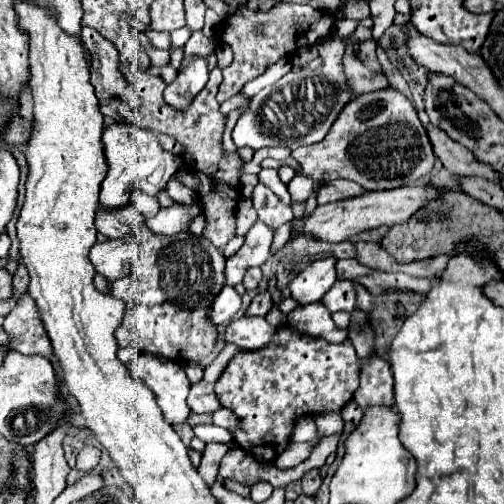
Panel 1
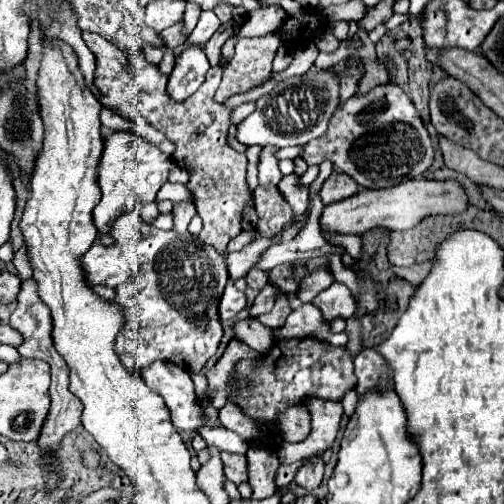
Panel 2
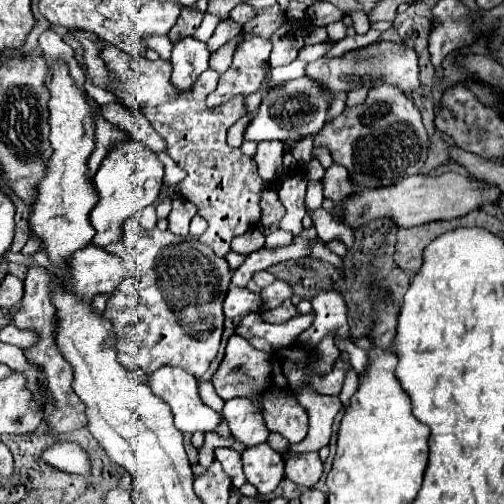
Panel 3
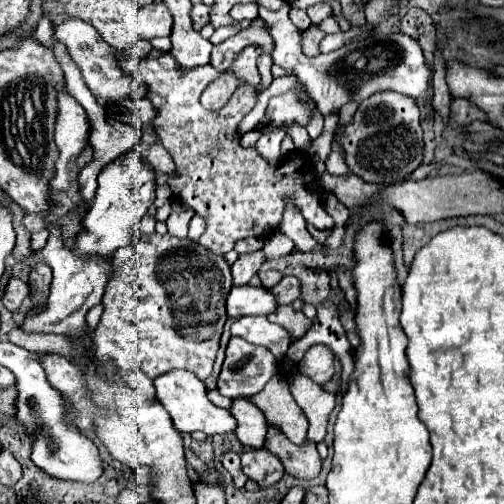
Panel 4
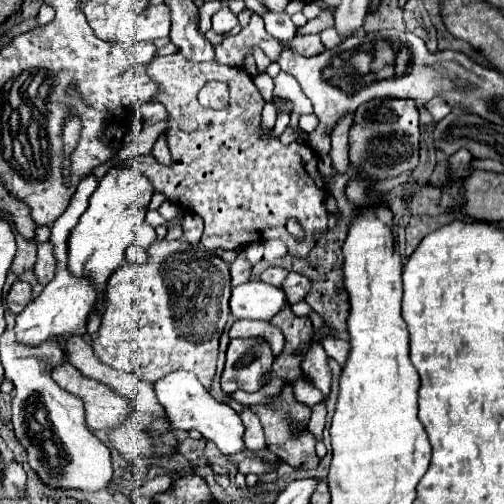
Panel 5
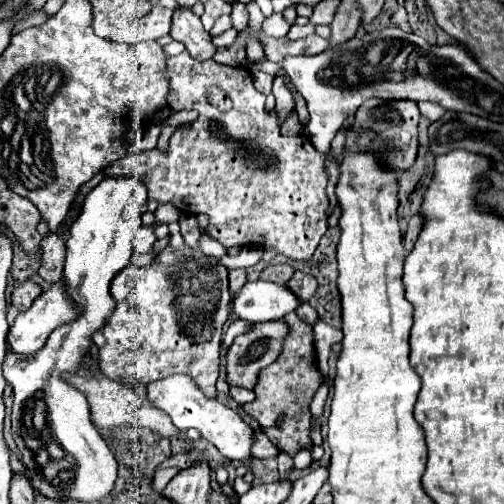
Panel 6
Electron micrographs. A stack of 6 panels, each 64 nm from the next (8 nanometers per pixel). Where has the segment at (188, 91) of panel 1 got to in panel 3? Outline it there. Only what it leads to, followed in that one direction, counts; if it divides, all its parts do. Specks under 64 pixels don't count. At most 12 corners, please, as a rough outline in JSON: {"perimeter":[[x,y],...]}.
{"perimeter":[[184,38],[172,50],[172,84],[186,92],[208,68],[204,42]]}

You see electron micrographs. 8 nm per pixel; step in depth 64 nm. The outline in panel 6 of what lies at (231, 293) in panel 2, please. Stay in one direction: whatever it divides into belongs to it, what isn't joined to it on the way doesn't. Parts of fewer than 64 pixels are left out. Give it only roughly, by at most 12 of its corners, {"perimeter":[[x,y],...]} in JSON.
{"perimeter":[[246,282],[234,314],[252,324],[280,320],[300,300],[286,286]]}

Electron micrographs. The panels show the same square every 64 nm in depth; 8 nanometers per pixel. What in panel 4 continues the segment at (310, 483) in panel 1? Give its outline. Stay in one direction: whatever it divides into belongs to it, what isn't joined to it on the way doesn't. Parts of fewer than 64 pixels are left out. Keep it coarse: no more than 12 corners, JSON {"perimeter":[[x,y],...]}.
{"perimeter":[[270,426],[264,446],[286,474],[312,480],[322,462],[316,448],[296,446]]}

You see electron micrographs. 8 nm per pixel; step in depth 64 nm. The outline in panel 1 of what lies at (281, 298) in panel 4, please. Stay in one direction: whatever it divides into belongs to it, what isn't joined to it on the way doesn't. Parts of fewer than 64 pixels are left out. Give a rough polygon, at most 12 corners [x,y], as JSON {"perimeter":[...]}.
{"perimeter":[[268,292],[254,296],[246,316],[264,316],[272,308]]}

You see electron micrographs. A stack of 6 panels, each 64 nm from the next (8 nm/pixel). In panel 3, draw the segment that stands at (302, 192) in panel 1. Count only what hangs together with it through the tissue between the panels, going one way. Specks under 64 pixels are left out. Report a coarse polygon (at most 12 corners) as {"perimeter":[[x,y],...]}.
{"perimeter":[[318,160],[308,163],[306,178],[320,181],[324,170]]}

